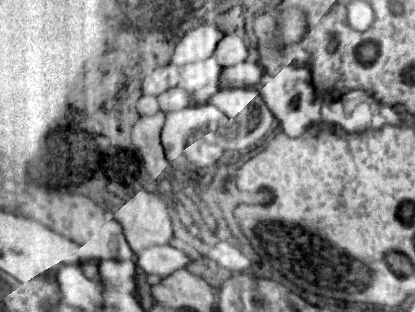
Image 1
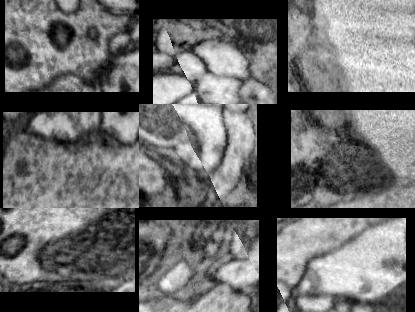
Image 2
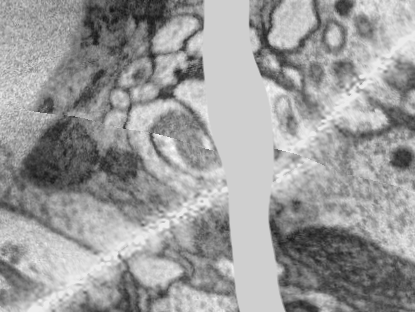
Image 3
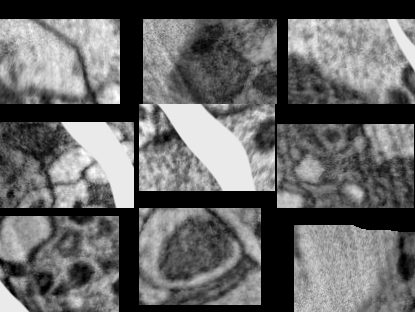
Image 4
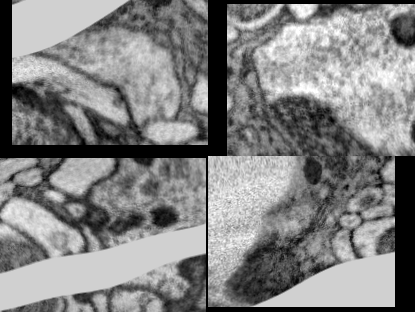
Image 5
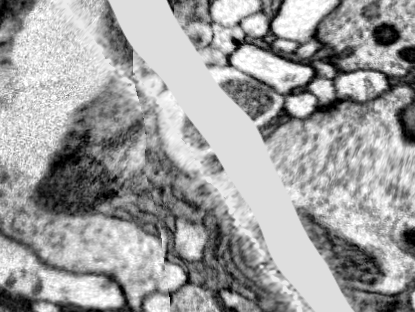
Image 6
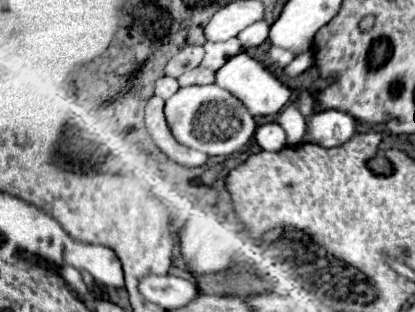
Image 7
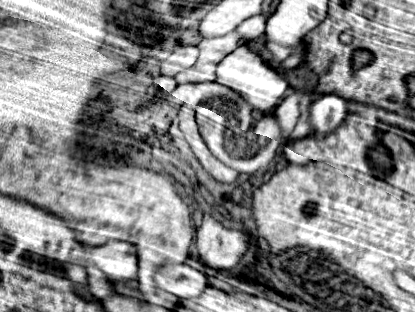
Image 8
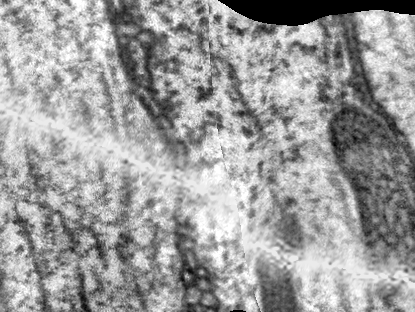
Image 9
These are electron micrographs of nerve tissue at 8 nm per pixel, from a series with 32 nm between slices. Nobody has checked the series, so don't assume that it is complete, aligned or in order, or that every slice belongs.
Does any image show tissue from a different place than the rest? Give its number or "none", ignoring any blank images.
9

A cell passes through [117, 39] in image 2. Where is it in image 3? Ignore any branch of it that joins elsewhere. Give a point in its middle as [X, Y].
[294, 75]

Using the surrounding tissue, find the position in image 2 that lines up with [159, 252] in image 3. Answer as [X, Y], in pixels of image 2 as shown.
[234, 258]

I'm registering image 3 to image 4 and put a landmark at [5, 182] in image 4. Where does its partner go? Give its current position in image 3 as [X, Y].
[115, 50]

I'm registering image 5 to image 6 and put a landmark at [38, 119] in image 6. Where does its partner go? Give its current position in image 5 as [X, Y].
[229, 225]

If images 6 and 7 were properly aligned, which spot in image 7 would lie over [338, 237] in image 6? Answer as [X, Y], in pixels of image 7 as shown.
[334, 256]

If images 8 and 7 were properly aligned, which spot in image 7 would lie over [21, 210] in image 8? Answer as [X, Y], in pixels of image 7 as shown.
[12, 206]

